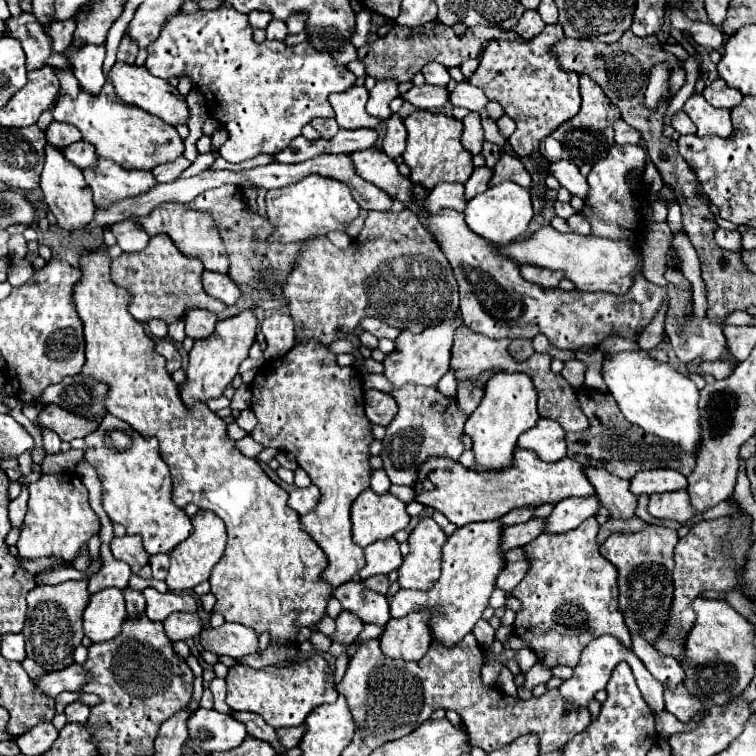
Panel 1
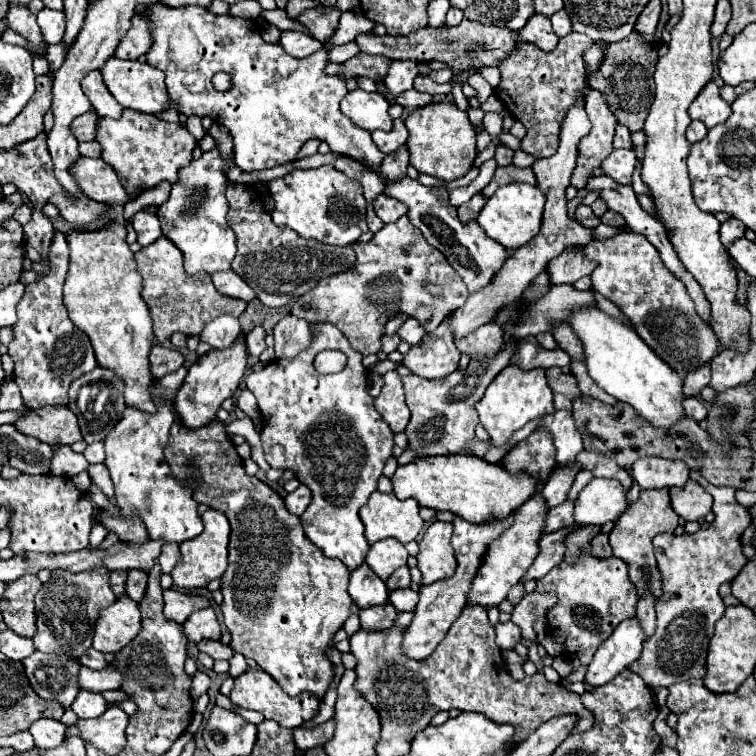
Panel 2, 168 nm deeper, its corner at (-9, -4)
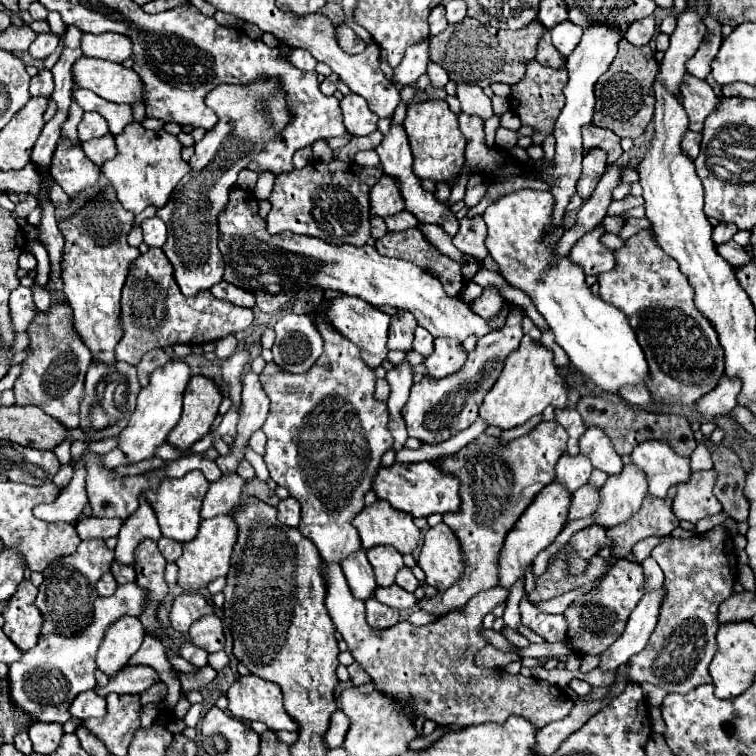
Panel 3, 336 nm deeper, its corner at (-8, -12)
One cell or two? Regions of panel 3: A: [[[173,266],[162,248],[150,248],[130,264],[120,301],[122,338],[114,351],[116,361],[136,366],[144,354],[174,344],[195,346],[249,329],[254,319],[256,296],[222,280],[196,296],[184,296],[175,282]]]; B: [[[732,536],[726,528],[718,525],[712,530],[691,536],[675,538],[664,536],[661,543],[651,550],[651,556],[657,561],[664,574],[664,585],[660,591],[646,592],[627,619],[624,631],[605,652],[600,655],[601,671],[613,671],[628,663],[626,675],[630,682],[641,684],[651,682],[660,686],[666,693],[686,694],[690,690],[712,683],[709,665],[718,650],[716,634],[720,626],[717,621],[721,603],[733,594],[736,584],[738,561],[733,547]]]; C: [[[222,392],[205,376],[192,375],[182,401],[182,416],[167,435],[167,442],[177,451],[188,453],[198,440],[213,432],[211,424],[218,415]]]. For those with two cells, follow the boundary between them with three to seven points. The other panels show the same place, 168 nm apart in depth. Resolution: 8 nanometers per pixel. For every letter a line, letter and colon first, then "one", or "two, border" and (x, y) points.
A: two, border (210, 290), (219, 299), (253, 309)
B: two, border (664, 584), (665, 595), (661, 601), (655, 627), (644, 647), (635, 653), (628, 662)
C: one

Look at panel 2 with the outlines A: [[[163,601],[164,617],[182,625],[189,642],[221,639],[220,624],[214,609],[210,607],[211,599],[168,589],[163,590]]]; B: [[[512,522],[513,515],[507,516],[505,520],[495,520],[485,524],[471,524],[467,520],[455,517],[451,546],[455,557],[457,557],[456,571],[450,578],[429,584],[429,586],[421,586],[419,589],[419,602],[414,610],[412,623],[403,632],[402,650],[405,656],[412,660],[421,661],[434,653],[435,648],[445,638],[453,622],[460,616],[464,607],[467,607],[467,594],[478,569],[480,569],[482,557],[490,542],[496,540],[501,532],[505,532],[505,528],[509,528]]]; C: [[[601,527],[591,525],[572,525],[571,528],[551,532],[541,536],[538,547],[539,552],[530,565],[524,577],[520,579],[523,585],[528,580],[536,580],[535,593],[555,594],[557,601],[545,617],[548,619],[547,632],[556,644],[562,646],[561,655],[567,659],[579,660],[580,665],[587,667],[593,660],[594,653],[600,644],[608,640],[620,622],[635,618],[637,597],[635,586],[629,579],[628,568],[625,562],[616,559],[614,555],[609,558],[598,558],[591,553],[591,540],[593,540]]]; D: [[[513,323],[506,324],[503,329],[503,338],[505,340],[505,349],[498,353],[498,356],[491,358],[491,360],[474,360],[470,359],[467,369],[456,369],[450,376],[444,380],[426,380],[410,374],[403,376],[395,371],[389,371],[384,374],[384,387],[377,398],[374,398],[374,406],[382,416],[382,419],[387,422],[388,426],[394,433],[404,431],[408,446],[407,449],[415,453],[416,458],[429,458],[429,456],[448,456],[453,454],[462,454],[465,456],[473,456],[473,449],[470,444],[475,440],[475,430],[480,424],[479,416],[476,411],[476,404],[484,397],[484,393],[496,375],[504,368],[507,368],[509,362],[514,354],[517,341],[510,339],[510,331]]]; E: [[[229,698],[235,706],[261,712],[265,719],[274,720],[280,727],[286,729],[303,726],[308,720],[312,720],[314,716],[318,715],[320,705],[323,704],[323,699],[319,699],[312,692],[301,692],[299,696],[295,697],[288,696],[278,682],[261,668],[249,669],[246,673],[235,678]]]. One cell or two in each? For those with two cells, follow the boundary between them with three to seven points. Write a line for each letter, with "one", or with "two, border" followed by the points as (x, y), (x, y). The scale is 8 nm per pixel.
A: two, border (209, 607), (197, 609), (180, 624)
B: one
C: two, border (576, 526), (563, 539), (564, 554), (561, 561), (536, 580)
D: two, border (401, 378), (404, 401), (410, 413), (409, 420), (403, 430)
E: one

